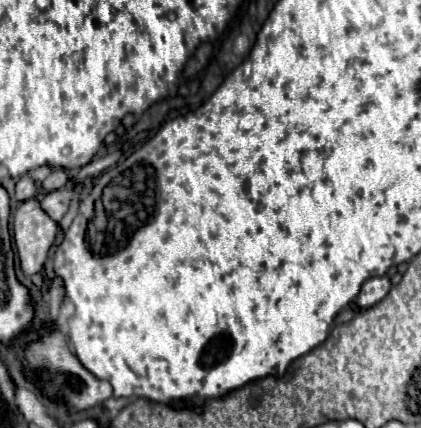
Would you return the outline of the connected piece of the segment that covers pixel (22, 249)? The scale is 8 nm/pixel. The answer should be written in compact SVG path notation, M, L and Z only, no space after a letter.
M38 198L22 202L14 214L14 242L24 274L42 270L48 250L56 240L58 224L40 208Z

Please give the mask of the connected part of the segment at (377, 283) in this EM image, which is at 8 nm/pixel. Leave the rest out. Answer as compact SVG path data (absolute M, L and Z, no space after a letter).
M378 276L378 278L370 278L362 284L358 296L356 296L356 306L358 308L370 308L372 304L380 302L388 290L390 290L390 280L386 276Z

